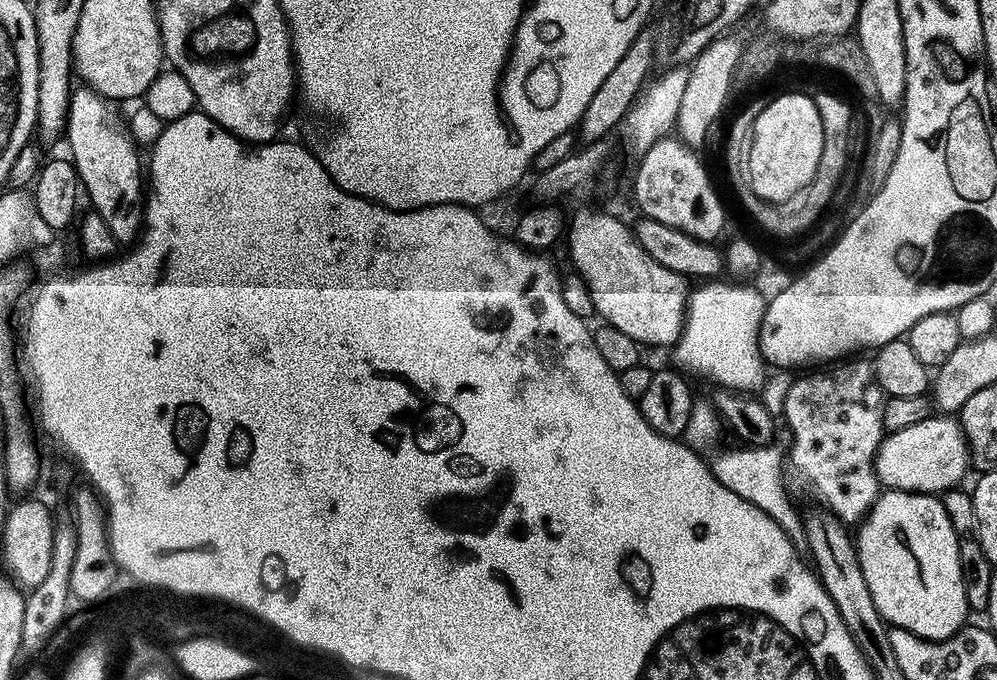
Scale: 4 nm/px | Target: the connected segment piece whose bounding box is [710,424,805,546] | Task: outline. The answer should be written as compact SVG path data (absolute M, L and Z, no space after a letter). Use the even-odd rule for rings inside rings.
M785 424L777 425L773 436L773 443L757 445L750 450L738 450L735 453L722 454L712 458L710 467L712 473L722 486L745 498L752 505L758 506L764 513L769 514L782 526L785 533L797 546L805 545L804 523L801 513L797 513L786 490L786 454L791 449L793 432Z

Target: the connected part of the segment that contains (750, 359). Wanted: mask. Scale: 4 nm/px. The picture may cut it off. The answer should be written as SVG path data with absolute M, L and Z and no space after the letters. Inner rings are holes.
M704 282L700 289L693 291L688 298L688 315L684 322L684 332L675 345L674 351L680 359L681 369L689 368L696 376L705 376L713 380L713 385L731 388L733 392L752 394L765 383L766 361L760 353L759 332L762 326L766 305L766 296L756 288L743 288L740 282L732 284L716 284L720 282Z

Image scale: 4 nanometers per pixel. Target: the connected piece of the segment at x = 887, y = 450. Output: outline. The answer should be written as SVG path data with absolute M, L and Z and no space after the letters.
M934 414L916 426L887 433L876 452L873 468L881 487L889 491L942 494L956 485L971 465L971 452L959 421L946 414Z

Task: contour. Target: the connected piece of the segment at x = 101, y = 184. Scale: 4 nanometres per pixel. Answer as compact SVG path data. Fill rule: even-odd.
M77 87L68 102L66 137L76 175L80 177L86 200L88 196L92 203L91 211L102 216L117 245L128 246L142 231L146 192L142 187L142 172L140 176L140 156L136 153L138 145L125 121L123 124L112 108L115 107L92 88Z

